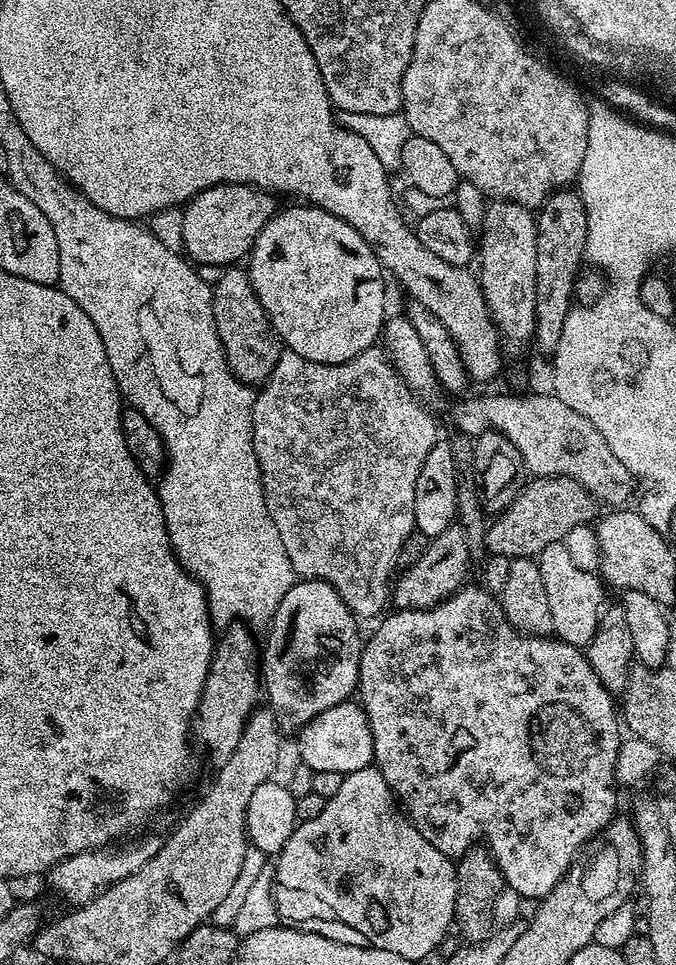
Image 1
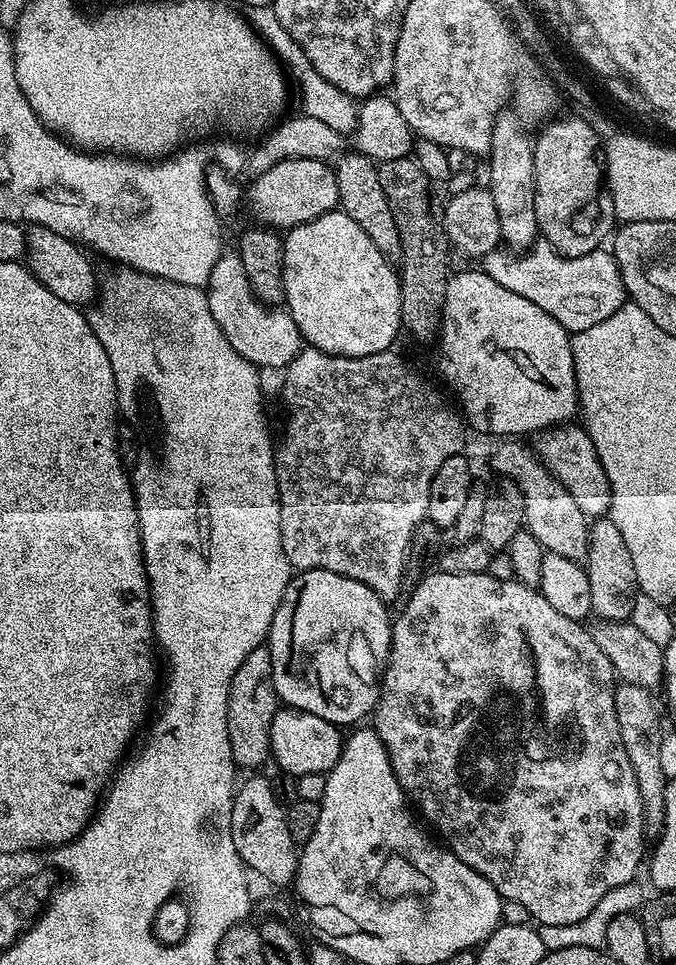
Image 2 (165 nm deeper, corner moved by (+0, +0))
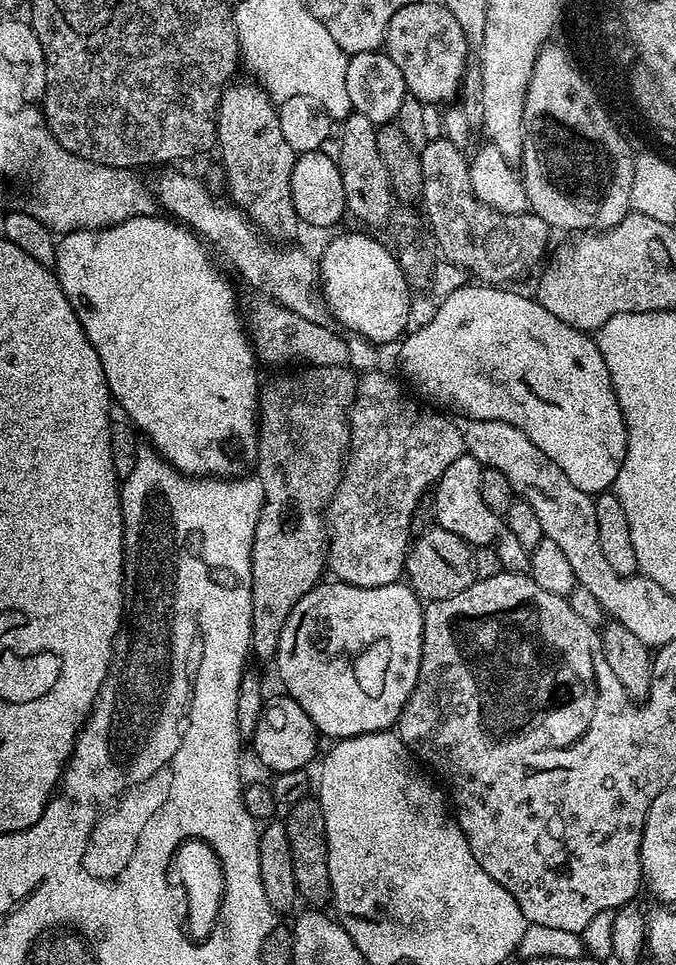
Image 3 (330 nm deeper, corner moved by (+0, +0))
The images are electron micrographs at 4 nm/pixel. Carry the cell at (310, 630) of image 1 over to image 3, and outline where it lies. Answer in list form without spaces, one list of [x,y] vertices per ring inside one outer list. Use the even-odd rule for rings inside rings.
[[[321,582],[310,594],[298,598],[298,606],[290,610],[274,667],[280,671],[283,691],[314,722],[317,733],[332,736],[335,741],[371,732],[387,732],[399,720],[414,686],[422,662],[422,630],[424,604],[411,584],[397,582],[390,585],[363,588],[343,582]]]

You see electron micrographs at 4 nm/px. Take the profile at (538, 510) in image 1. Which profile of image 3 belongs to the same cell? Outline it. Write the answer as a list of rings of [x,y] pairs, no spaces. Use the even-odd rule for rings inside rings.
[[[439,526],[423,529],[411,541],[408,558],[404,561],[407,583],[411,584],[416,595],[424,602],[454,598],[454,594],[462,594],[462,590],[469,588],[477,579],[472,549],[473,545],[458,538],[458,534],[450,534],[450,530]]]

